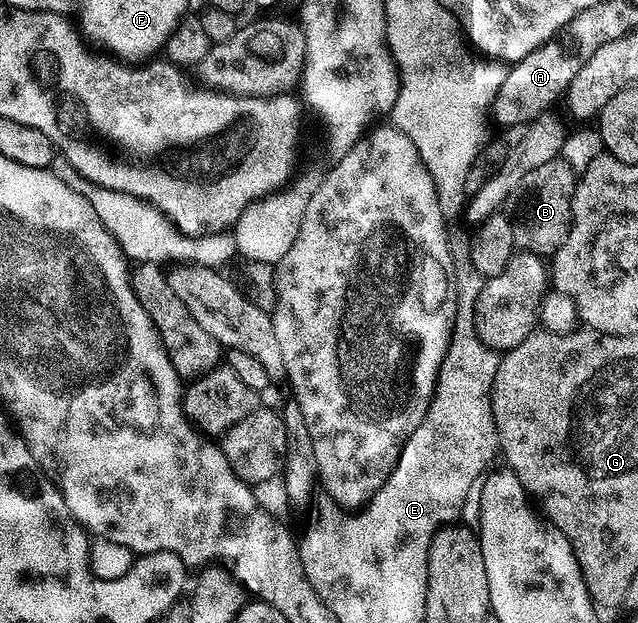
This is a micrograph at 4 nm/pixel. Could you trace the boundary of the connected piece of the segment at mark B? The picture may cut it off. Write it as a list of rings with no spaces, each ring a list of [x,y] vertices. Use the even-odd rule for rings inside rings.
[[[565,157],[547,161],[547,165],[539,165],[539,169],[529,174],[520,196],[521,208],[515,214],[517,237],[528,254],[552,257],[567,241],[567,233],[573,224],[573,194],[578,178],[572,162]]]

